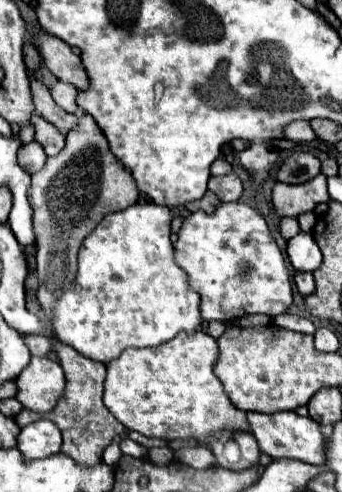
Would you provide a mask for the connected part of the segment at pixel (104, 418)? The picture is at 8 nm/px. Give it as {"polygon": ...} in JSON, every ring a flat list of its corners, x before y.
{"polygon":[[54,341,54,351,56,351,56,357,66,375,66,387,64,387,62,397,58,399,56,407,46,415,36,415,36,413,24,409,16,417,16,423,20,427,24,427,38,417,54,421,58,425,58,429,62,431,62,439,64,439,62,453,66,453,68,457,72,457,74,461,78,461,82,465,96,465,102,461,102,451,110,445,110,441,116,435,124,433,124,425,118,423,116,417,102,403,102,383,106,377,106,365,86,359,80,353,76,353,72,347,62,345,58,341]]}

